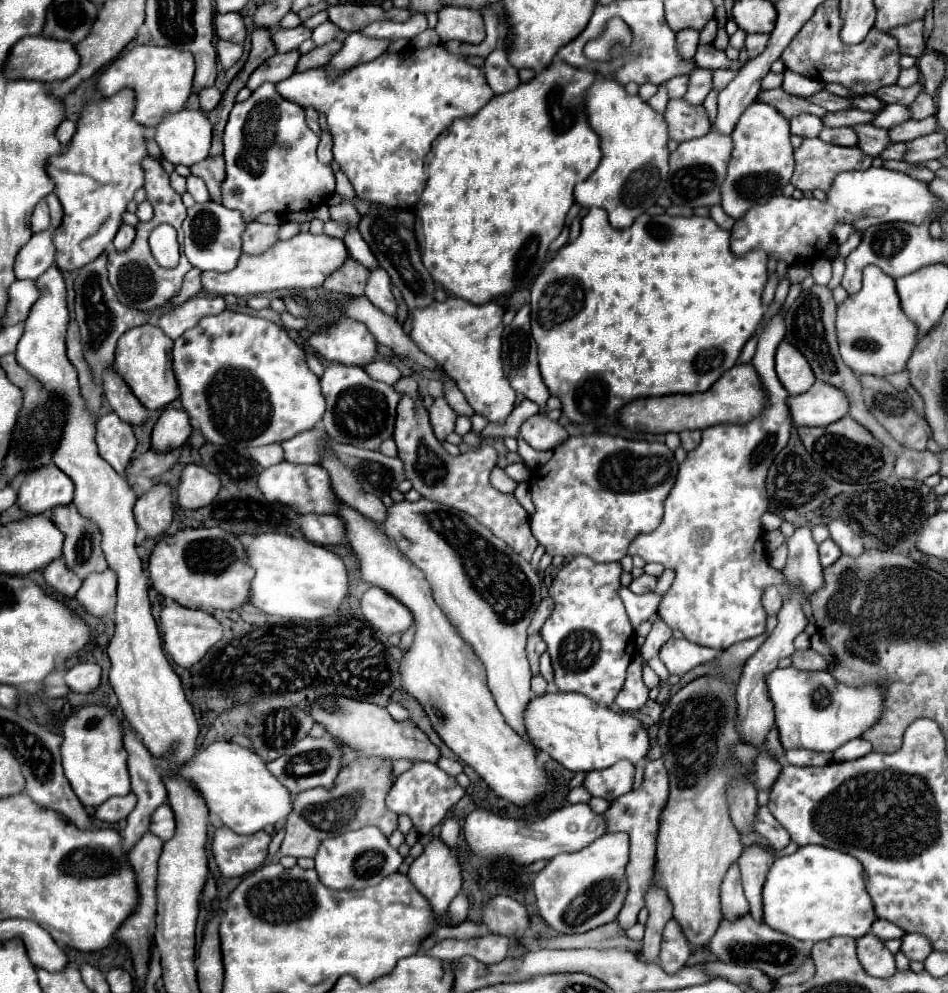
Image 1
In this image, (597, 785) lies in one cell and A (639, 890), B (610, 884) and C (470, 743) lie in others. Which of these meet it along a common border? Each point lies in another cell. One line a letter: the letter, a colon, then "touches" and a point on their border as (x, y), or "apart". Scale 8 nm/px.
A: touches (622, 794)
B: apart
C: apart

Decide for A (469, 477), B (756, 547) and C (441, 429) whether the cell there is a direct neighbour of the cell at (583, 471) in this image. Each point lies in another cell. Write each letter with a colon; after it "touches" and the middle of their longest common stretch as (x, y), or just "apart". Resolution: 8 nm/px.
A: touches (532, 532)
B: touches (663, 511)
C: apart

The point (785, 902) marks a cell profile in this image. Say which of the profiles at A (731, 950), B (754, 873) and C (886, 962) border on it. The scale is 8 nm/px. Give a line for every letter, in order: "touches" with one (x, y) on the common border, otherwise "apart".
A: touches (784, 933)
B: touches (762, 888)
C: touches (862, 935)

